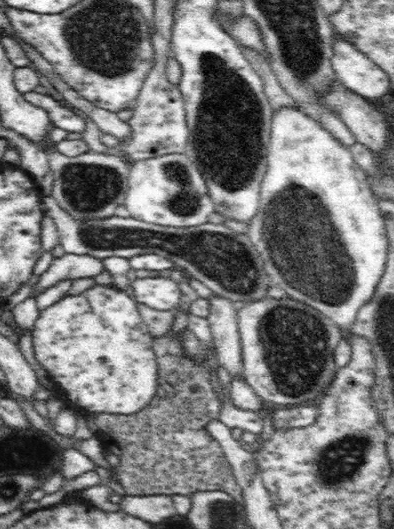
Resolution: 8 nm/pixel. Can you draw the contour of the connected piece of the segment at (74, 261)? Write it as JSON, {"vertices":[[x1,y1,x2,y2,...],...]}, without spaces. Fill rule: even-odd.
{"vertices":[[65,253,61,257,55,257,48,269,38,275,37,281,32,285,30,297,35,298,49,287,55,287,57,283,65,279,79,279,80,277,93,277,104,269,103,261,95,257,80,254]]}

